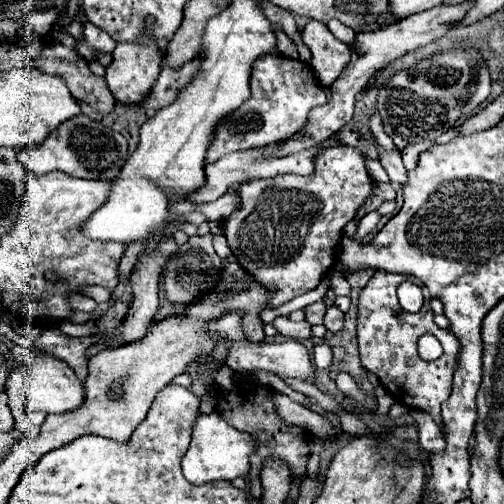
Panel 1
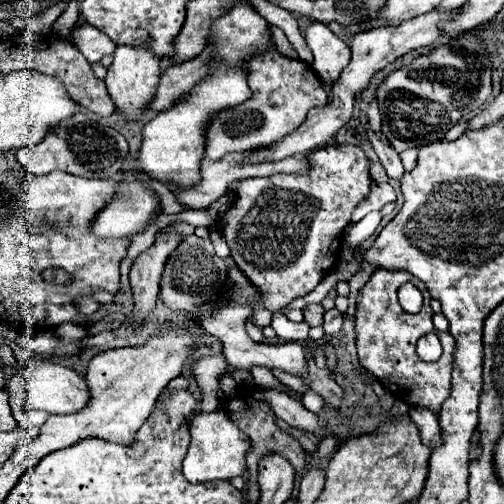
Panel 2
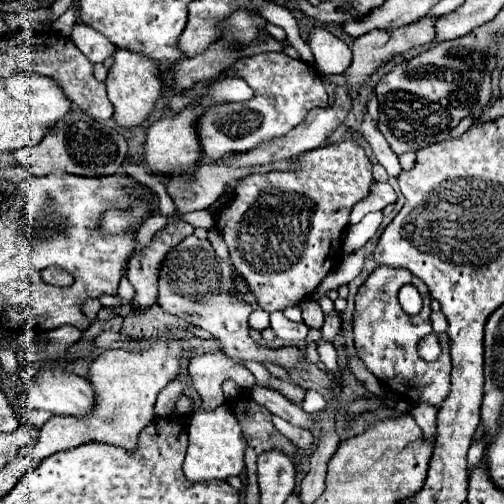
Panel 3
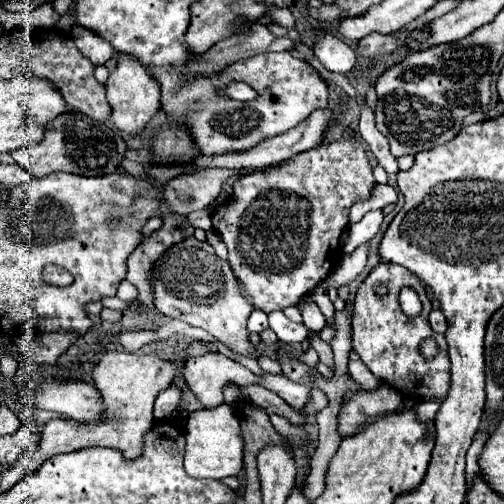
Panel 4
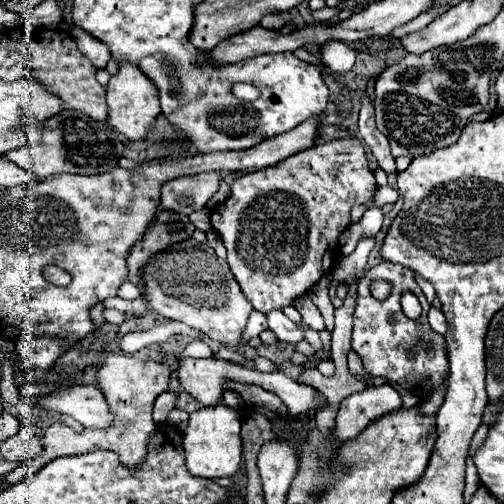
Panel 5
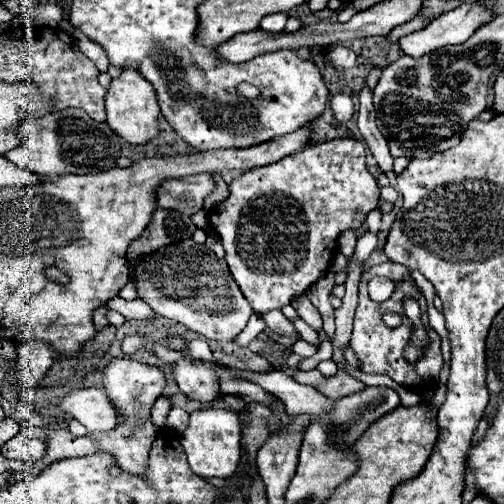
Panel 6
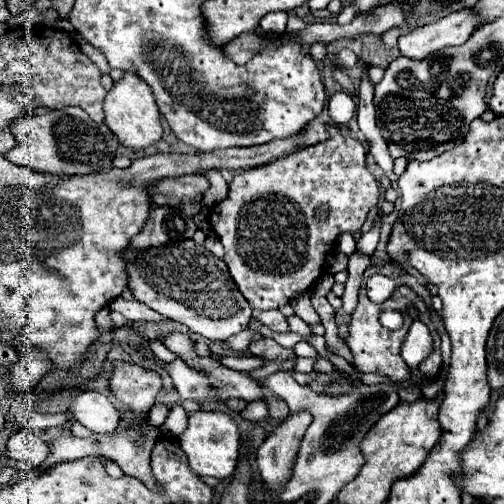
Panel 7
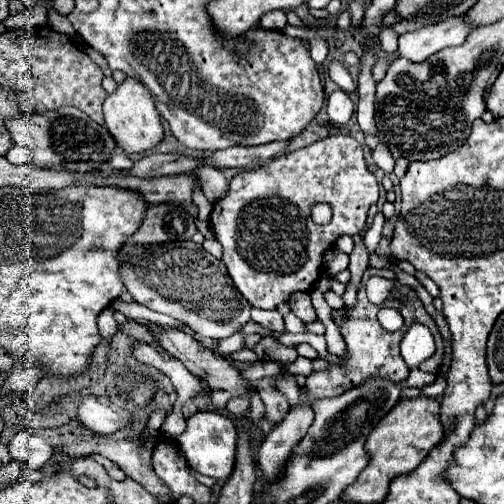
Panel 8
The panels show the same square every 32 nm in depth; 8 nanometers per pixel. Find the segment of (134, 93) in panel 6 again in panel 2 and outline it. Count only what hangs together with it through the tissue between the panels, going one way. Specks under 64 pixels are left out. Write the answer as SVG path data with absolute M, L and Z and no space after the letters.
M116 46L114 50L114 62L108 68L106 74L106 88L116 104L116 108L128 118L136 118L140 116L146 108L148 102L152 100L154 92L156 92L156 84L160 80L160 58L150 54L148 48L140 46L140 48L132 48L132 46Z

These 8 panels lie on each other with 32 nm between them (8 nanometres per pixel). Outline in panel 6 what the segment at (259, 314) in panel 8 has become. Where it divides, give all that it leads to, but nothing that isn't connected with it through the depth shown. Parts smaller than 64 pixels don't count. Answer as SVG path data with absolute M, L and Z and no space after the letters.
M270 310L270 312L266 312L264 316L262 316L264 320L266 320L266 324L268 324L268 328L274 332L274 334L278 334L278 336L286 336L286 338L296 338L296 340L300 340L300 334L296 332L296 328L294 328L294 324L280 312L280 310Z

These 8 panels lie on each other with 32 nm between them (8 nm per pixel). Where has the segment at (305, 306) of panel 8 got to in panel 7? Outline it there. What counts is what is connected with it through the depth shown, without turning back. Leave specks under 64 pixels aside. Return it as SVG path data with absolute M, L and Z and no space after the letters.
M300 294L300 296L292 298L292 300L290 300L290 306L294 308L296 316L300 316L306 324L310 324L310 326L320 324L320 316L318 316L318 312L314 310L314 306L310 304L308 294Z

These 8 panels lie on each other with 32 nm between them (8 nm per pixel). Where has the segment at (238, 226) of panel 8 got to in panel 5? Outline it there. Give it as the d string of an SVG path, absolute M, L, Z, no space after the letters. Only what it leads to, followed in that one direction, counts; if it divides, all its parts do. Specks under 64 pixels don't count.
M342 138L342 140L332 140L332 142L326 142L326 144L318 144L318 146L312 146L304 152L298 152L274 166L268 166L268 168L262 168L262 170L254 170L254 172L246 172L242 176L238 176L232 184L232 194L230 198L224 202L224 204L218 204L214 208L214 212L210 214L210 222L212 222L212 228L220 234L226 250L228 250L228 264L230 264L230 270L234 274L234 278L238 280L244 296L252 302L252 306L264 314L272 312L272 310L280 310L284 306L292 306L294 300L298 300L302 294L310 292L312 286L318 284L320 278L324 278L336 264L338 256L340 256L340 246L338 246L338 238L340 234L350 226L350 208L354 204L366 204L372 200L374 196L374 190L376 190L376 178L372 174L372 170L368 168L368 160L366 160L366 152L364 152L364 146L358 138Z

